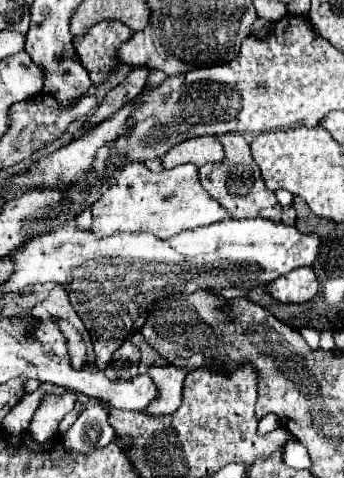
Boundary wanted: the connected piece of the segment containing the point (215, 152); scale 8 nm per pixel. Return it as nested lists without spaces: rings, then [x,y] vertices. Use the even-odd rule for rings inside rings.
[[[199,136],[199,138],[189,138],[179,146],[173,146],[169,152],[165,152],[161,156],[161,166],[163,168],[175,168],[181,164],[205,166],[205,164],[217,164],[221,162],[221,158],[223,158],[223,150],[217,138]]]

